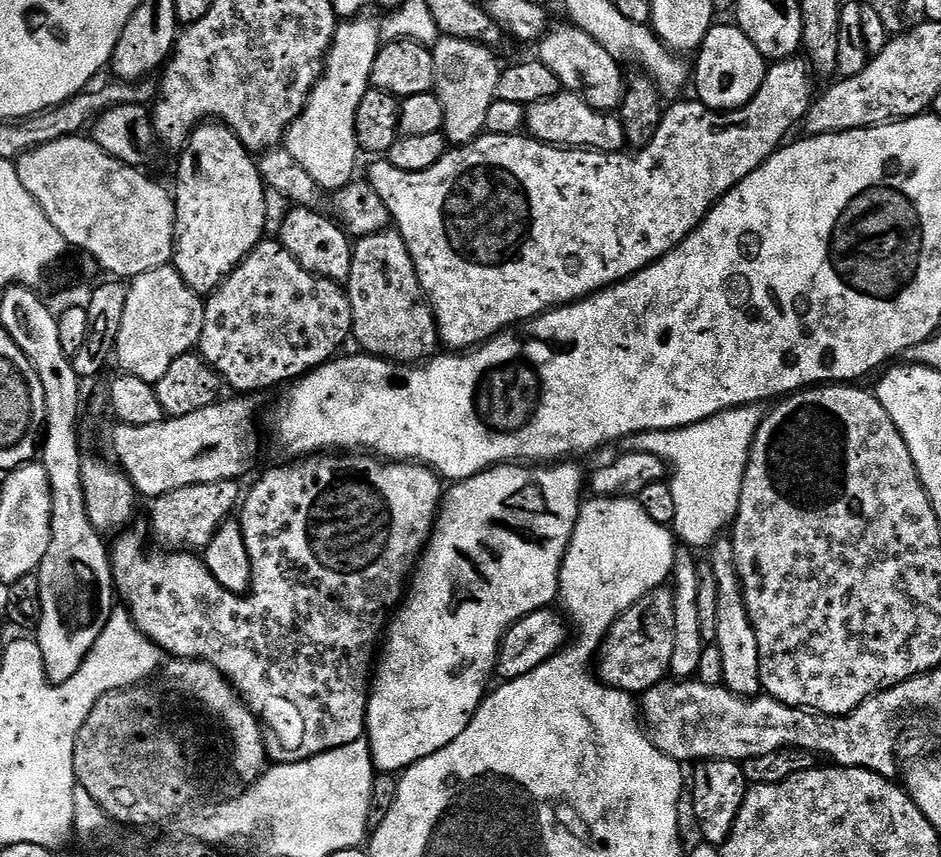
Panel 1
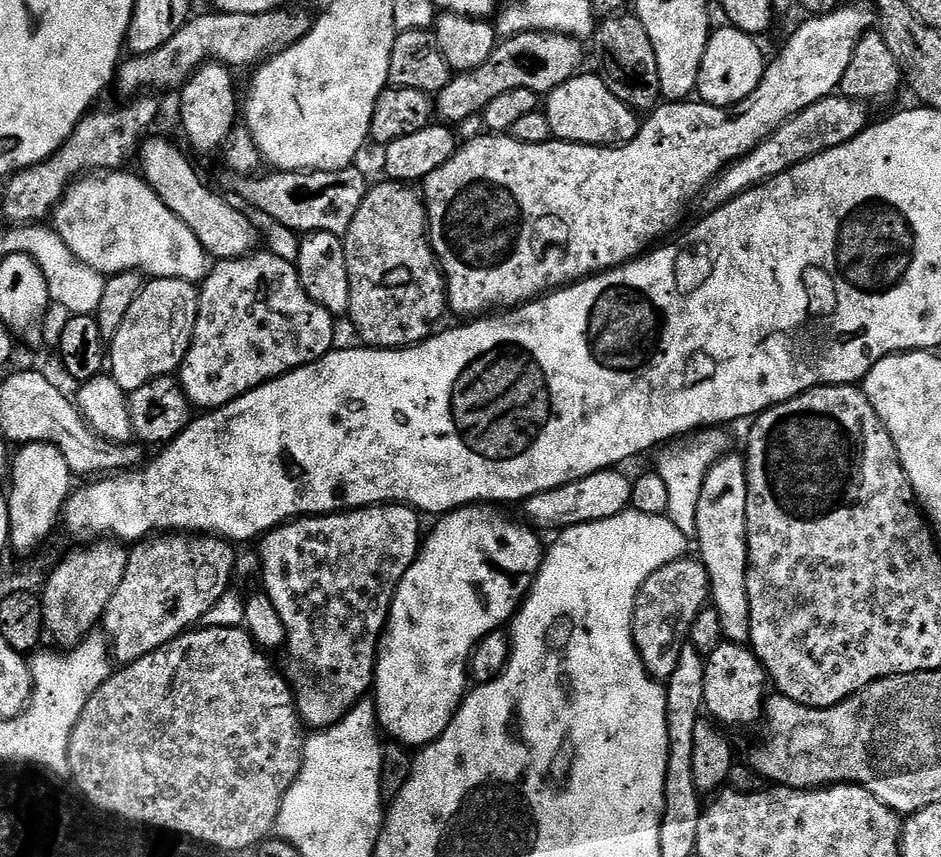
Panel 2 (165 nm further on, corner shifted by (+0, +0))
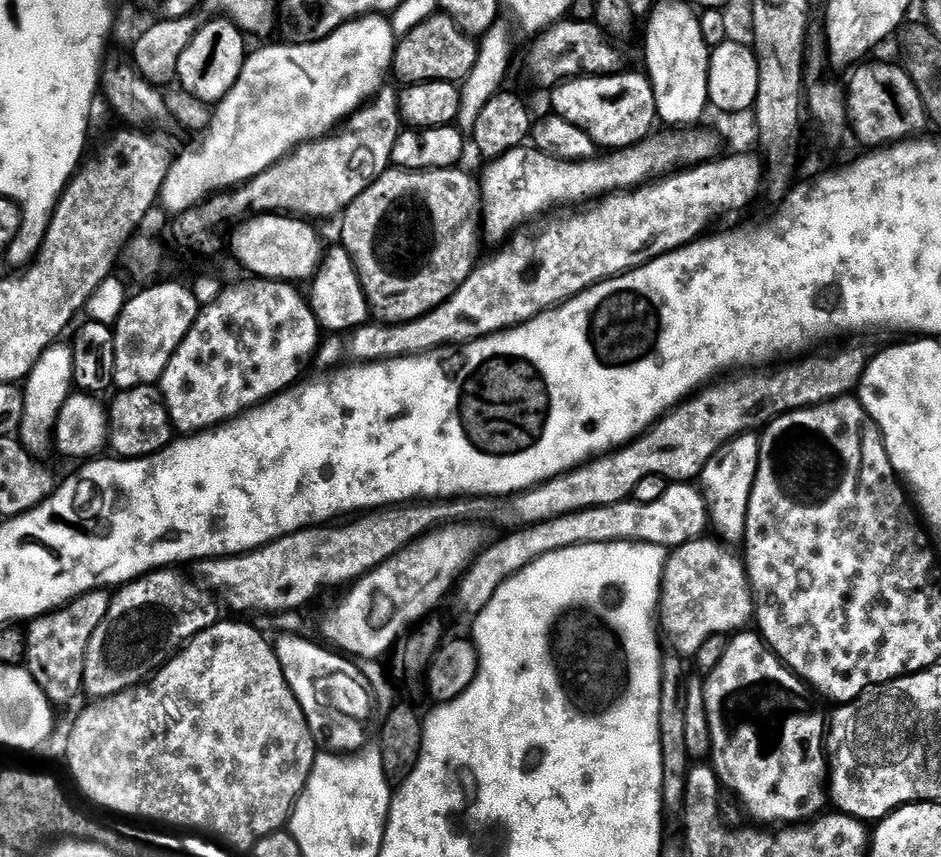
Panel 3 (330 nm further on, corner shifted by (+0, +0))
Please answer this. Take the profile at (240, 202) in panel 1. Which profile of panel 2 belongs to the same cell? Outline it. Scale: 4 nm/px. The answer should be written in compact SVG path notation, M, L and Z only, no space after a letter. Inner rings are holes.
M209 62L201 64L200 69L193 74L182 86L180 96L180 124L184 127L184 132L188 135L188 140L192 143L192 148L196 152L212 152L221 147L224 139L229 136L238 120L238 100L236 104L236 88L232 85L233 73L225 65L219 62Z

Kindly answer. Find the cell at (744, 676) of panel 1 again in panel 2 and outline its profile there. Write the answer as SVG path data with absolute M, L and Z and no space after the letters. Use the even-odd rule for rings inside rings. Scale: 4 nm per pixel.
M725 454L713 464L712 469L700 487L698 506L696 507L696 530L694 544L700 547L698 559L708 575L710 604L714 614L720 619L724 631L724 640L734 644L744 644L750 637L750 602L746 594L746 576L748 573L748 527L746 526L746 498L748 497L748 470L743 455Z

